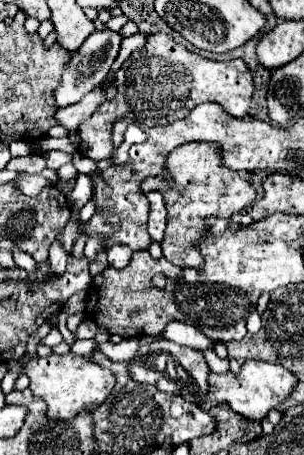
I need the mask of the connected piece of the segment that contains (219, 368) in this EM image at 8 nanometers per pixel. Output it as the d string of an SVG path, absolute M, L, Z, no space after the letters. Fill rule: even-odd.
M213 349L205 351L203 355L205 355L205 359L207 359L207 363L209 363L209 369L211 369L213 373L229 373L229 371L231 371L229 359L219 359Z

